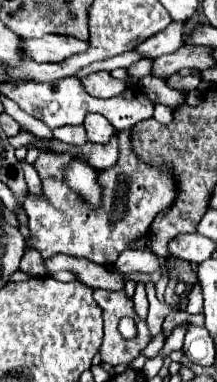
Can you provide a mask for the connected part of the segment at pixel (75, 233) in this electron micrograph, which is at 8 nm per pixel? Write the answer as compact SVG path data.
M130 129L120 133L120 157L116 161L116 165L112 165L110 169L104 169L100 175L100 181L104 185L104 199L102 199L102 207L98 211L88 209L78 195L74 195L68 184L64 181L64 165L62 159L70 159L72 153L44 153L36 159L34 167L42 179L42 193L38 195L29 194L24 201L26 213L28 213L28 229L30 229L30 241L28 247L34 247L42 253L44 259L56 255L56 253L66 253L66 255L74 255L74 257L84 257L90 259L98 265L114 265L118 255L128 249L128 243L132 239L138 239L140 235L148 233L148 227L154 219L154 215L158 213L158 209L162 211L164 207L168 207L168 203L172 203L172 199L176 197L176 189L172 189L172 179L166 171L166 167L158 169L158 167L150 167L144 161L140 161L132 149L130 149Z

